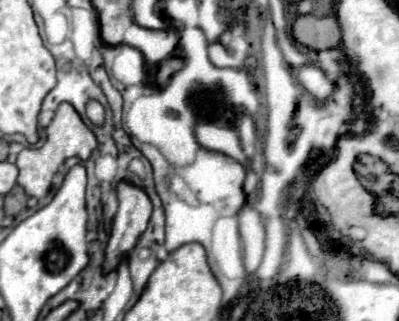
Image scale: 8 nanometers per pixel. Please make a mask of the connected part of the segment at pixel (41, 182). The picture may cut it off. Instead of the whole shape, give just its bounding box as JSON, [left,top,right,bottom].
[16,102,98,198]

